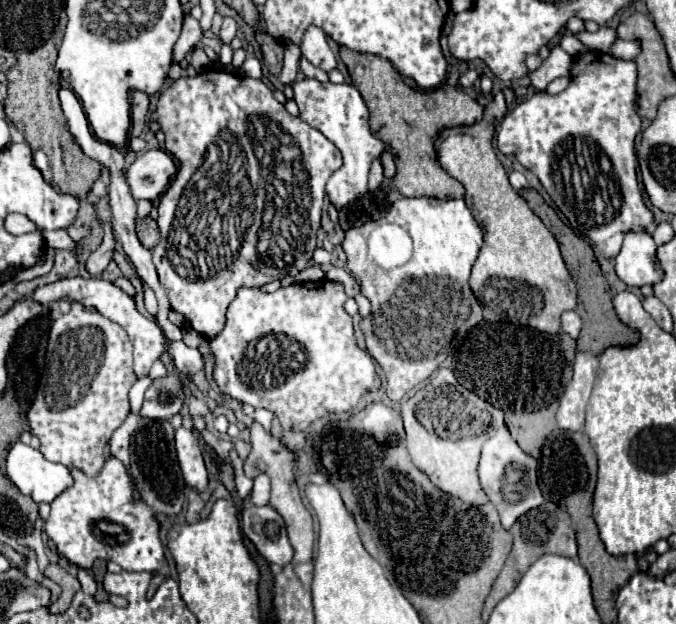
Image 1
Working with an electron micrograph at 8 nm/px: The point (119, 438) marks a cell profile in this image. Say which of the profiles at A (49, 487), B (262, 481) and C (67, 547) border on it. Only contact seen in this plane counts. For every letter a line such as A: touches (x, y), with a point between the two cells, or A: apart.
A: apart
B: apart
C: touches (122, 464)

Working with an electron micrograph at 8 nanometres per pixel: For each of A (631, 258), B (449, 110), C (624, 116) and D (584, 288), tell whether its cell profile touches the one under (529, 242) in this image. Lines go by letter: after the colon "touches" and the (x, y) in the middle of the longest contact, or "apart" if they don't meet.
A: apart
B: touches (453, 177)
C: touches (494, 135)
D: touches (557, 243)

